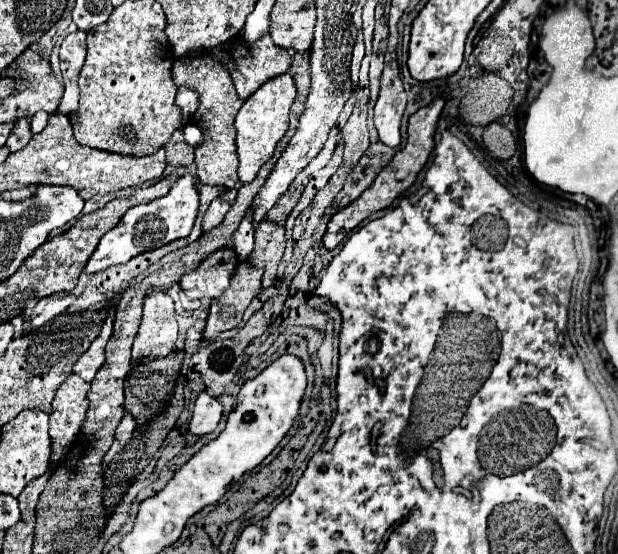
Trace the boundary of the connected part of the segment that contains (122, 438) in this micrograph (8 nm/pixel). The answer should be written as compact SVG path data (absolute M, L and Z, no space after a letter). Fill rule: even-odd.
M125 413L123 415L123 419L121 419L121 423L119 423L119 427L117 427L117 431L115 431L115 443L111 445L111 449L107 451L107 455L103 457L103 469L111 463L111 459L115 457L115 453L119 453L125 445L127 445L127 441L131 439L131 435L133 435L133 429L135 429L135 421L133 421L133 417L129 415L129 413Z

